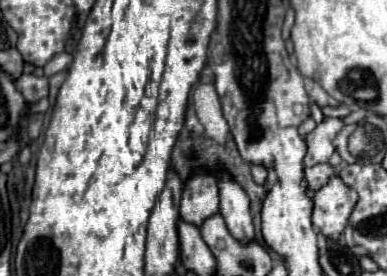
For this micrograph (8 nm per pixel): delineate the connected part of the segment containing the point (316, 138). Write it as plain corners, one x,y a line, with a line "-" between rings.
324,117
316,129
312,133
308,133
304,137
306,141
306,157
304,157
304,165
306,167
312,167
312,165
318,165
318,163
328,163
330,155
334,153
334,137
336,133
344,127
344,119
340,117

